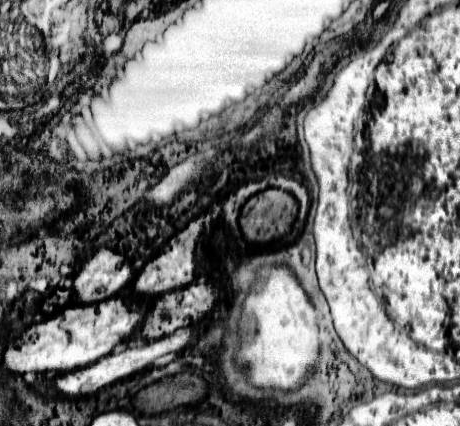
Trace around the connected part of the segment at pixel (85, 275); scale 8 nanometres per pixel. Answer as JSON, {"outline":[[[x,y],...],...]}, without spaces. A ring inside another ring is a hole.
{"outline":[[[101,247],[85,259],[83,267],[75,275],[75,303],[99,303],[121,293],[133,283],[135,275],[137,271],[125,255]]]}

